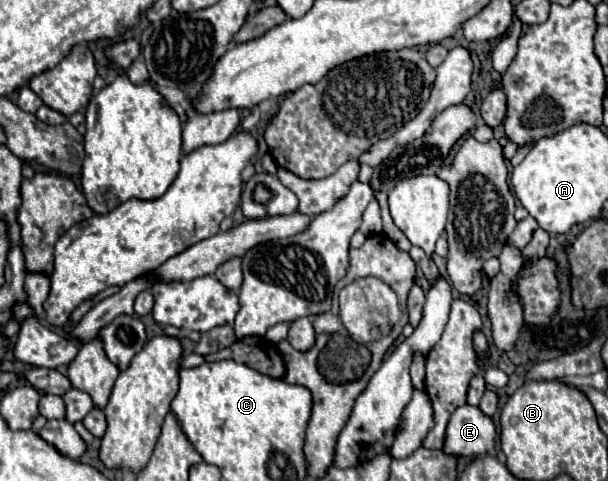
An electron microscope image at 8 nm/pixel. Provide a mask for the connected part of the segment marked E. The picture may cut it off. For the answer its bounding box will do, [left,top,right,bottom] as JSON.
[443,404,495,456]

